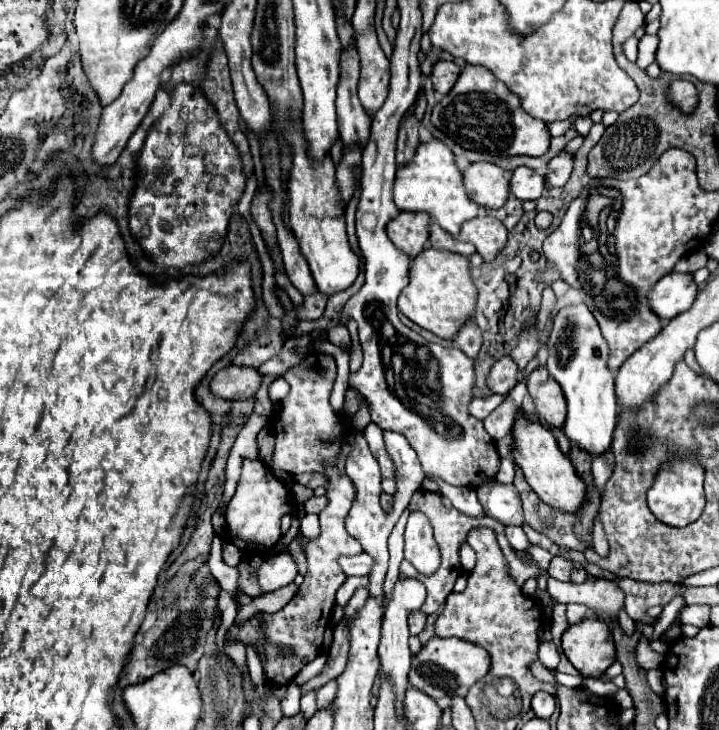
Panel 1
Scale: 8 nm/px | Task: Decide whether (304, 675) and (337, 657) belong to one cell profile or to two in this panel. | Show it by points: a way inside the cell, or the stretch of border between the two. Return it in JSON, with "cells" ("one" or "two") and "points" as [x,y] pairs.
{"cells":"two","points":[[300,687],[304,685],[304,683],[310,681],[310,679],[316,677],[316,675],[318,675],[318,673],[322,671],[327,661],[328,654]]}

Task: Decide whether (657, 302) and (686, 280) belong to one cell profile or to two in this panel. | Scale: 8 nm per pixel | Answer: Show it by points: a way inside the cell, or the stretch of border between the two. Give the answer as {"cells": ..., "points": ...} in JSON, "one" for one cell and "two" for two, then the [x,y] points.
{"cells":"one","points":[[664,302]]}

